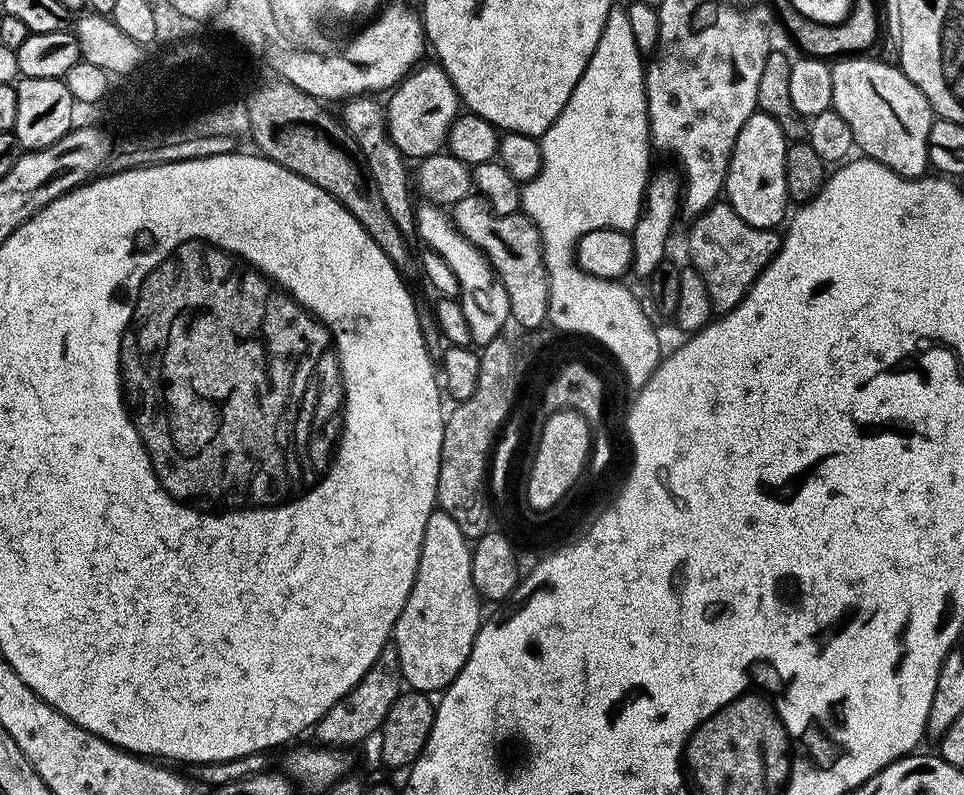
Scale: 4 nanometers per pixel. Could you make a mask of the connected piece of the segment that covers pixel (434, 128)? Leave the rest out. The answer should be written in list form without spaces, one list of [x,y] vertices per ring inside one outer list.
[[[421,63],[412,69],[395,88],[391,89],[386,100],[388,133],[405,158],[419,162],[441,151],[448,143],[448,132],[456,117],[461,115],[460,96],[454,90],[454,82],[439,63]]]

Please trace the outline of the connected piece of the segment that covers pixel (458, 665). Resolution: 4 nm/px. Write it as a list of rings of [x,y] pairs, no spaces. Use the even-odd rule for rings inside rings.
[[[433,510],[426,518],[416,581],[394,629],[403,683],[411,691],[440,694],[466,666],[480,632],[482,597],[471,577],[473,545],[450,514]]]

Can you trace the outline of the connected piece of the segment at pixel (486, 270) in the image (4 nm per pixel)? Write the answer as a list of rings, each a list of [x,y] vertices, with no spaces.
[[[424,202],[424,205],[415,209],[416,236],[424,239],[429,249],[437,252],[454,272],[460,287],[459,301],[462,314],[466,316],[466,323],[470,326],[470,338],[473,345],[483,346],[494,342],[505,331],[504,327],[510,324],[512,311],[510,298],[506,294],[506,286],[502,286],[500,277],[492,269],[492,263],[484,257],[480,249],[474,247],[456,229],[451,215],[441,205]]]

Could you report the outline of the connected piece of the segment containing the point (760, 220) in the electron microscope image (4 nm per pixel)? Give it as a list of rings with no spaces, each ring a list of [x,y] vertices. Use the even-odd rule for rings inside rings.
[[[757,110],[742,126],[734,142],[734,150],[724,183],[727,203],[746,222],[755,228],[779,229],[785,223],[784,211],[790,207],[786,186],[786,154],[789,139],[782,126],[770,118],[770,114]]]

